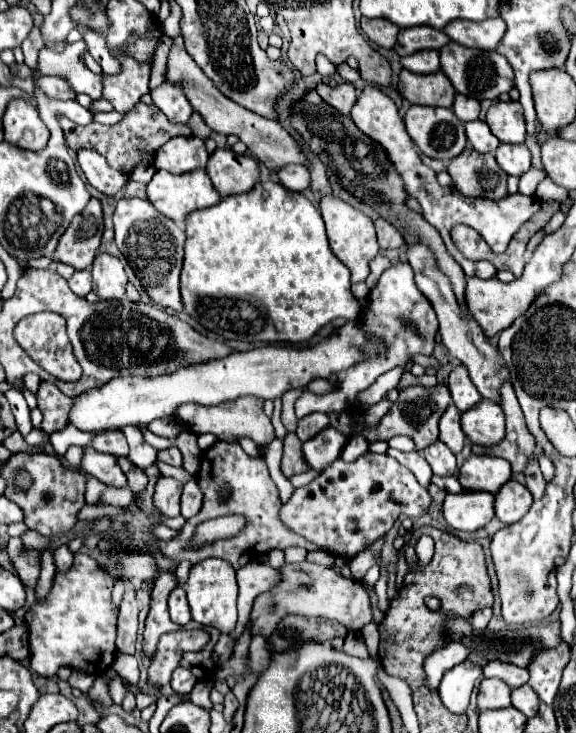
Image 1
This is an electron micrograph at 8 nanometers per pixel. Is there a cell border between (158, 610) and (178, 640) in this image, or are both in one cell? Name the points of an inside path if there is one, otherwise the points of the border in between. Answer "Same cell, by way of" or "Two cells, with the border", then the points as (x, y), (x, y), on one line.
Two cells, with the border (151, 660), (153, 660), (155, 654), (157, 653), (157, 644), (159, 643), (161, 636), (165, 633), (177, 631), (179, 628)

